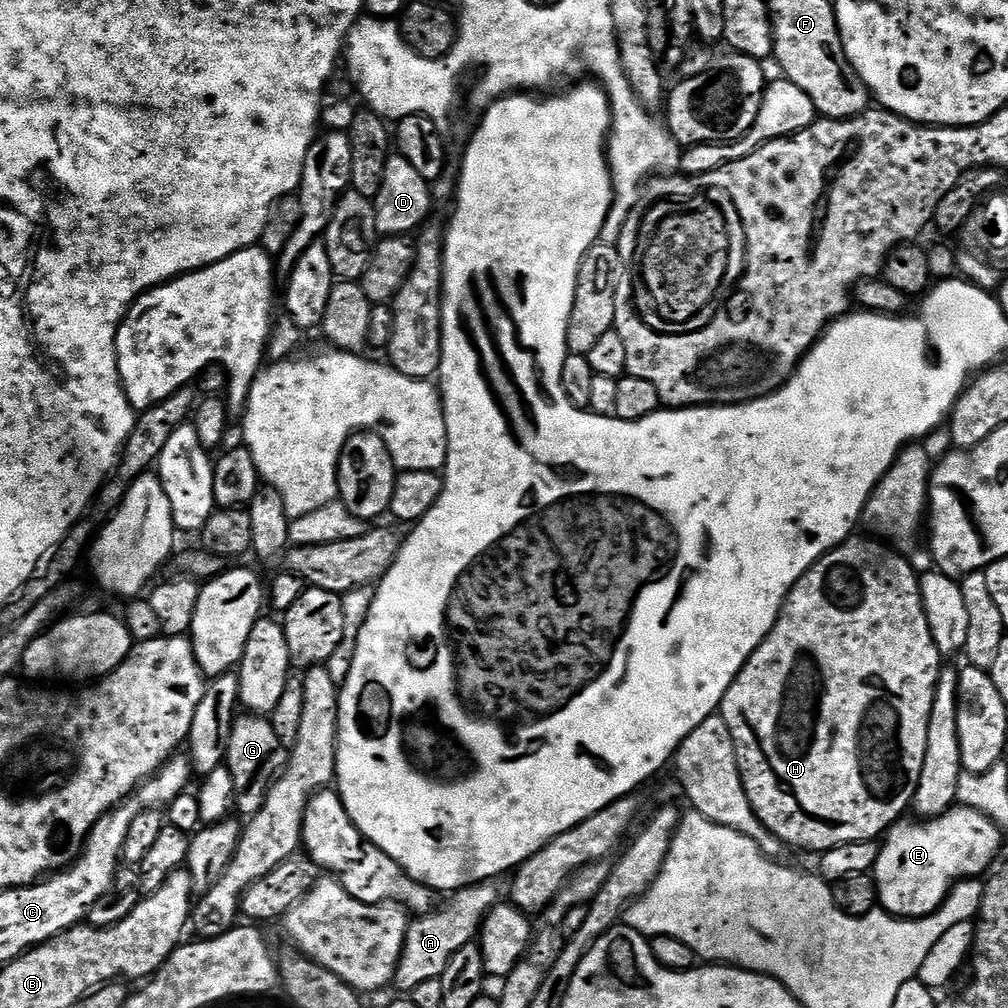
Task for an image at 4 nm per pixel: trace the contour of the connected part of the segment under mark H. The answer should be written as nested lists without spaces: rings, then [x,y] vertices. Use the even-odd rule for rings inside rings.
[[[849,538],[836,548],[831,548],[789,590],[784,608],[774,622],[770,634],[756,647],[754,654],[750,654],[750,658],[726,690],[718,709],[718,715],[726,722],[726,726],[730,726],[730,738],[734,738],[738,770],[754,814],[758,814],[766,830],[774,833],[789,849],[805,848],[808,852],[816,852],[815,854],[829,852],[834,846],[883,837],[907,813],[904,812],[907,808],[909,811],[910,805],[916,799],[918,778],[922,778],[922,766],[926,762],[930,714],[938,691],[936,683],[940,680],[942,657],[930,634],[930,622],[926,622],[920,593],[920,576],[912,568],[909,557],[900,555],[879,539],[856,539]]]

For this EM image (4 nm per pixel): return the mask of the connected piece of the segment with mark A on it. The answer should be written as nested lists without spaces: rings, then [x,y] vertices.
[[[485,882],[482,884],[472,884],[468,888],[462,888],[458,892],[451,893],[445,899],[448,901],[441,908],[440,905],[433,907],[432,911],[428,912],[425,916],[417,916],[409,923],[404,945],[402,946],[400,961],[396,967],[394,988],[400,991],[397,993],[411,994],[415,988],[422,986],[422,982],[440,979],[440,975],[444,973],[446,966],[450,966],[450,958],[454,958],[454,954],[458,954],[458,950],[462,950],[462,946],[473,943],[477,939],[485,916],[488,915],[488,911],[501,899],[499,890],[495,888],[496,886],[495,883]]]

